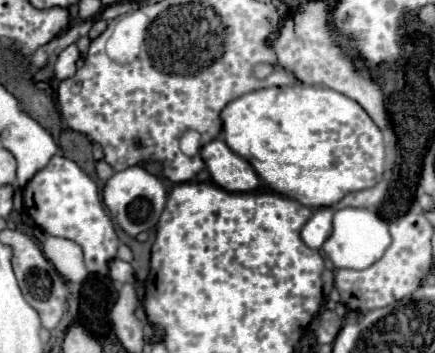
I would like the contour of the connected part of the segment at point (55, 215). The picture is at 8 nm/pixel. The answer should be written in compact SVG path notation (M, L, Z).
M55 154L23 188L23 206L33 222L51 236L63 236L77 242L85 254L85 266L91 274L107 274L111 258L117 254L117 234L99 198L97 184L69 158Z

